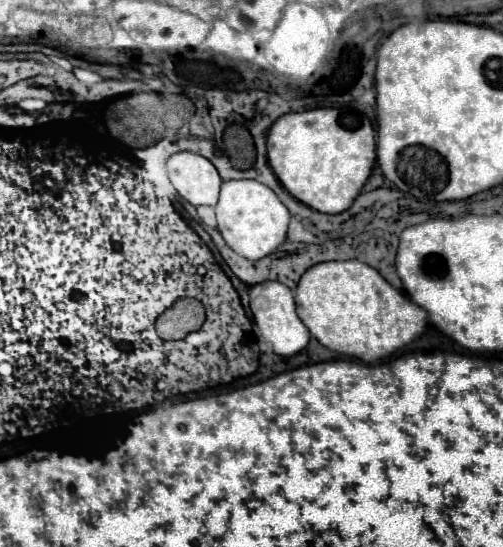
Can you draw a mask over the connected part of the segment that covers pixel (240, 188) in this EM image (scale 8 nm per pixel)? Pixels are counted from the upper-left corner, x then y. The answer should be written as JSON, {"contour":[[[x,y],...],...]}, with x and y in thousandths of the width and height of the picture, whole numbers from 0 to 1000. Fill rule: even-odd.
{"contour":[[[499,327],[475,331],[447,331],[439,338],[435,371],[427,375],[431,393],[431,419],[443,430],[447,444],[487,473],[511,477],[543,463],[571,430],[575,411],[575,386],[555,367],[555,360],[523,335]]]}

